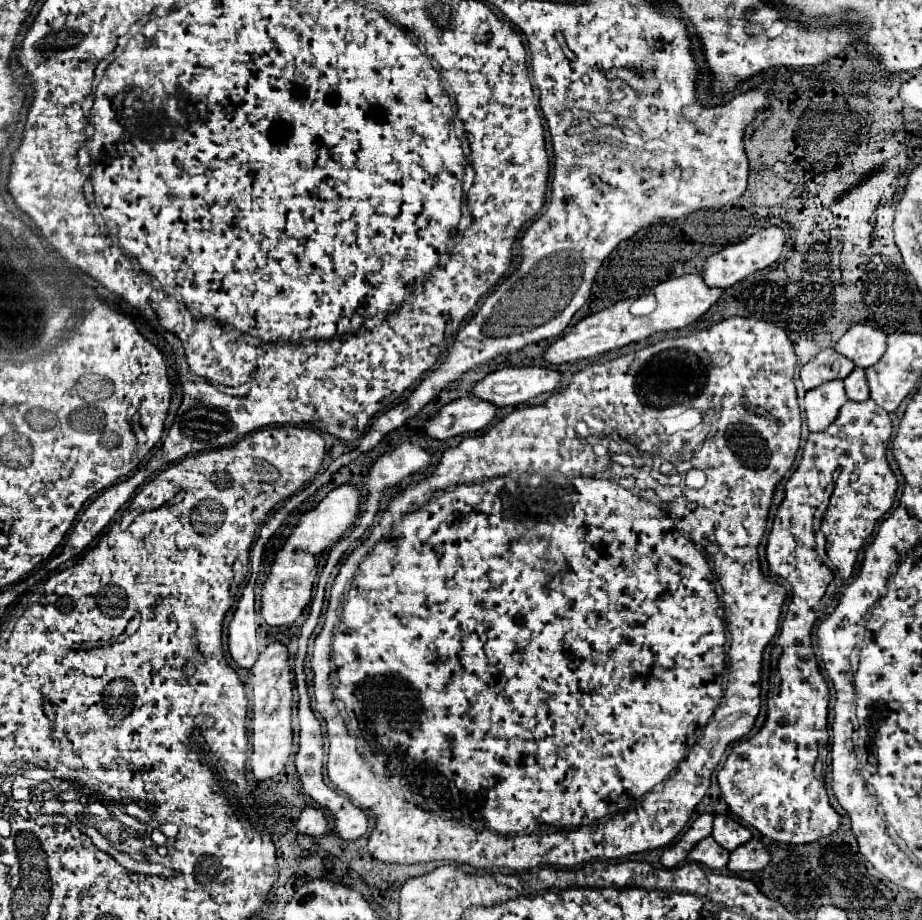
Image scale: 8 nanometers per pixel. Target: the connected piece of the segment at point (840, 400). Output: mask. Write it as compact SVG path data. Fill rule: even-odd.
M824 382L824 386L818 386L816 390L808 390L804 398L804 410L806 410L806 422L810 432L824 430L836 416L838 410L848 400L844 392L844 384L840 382Z

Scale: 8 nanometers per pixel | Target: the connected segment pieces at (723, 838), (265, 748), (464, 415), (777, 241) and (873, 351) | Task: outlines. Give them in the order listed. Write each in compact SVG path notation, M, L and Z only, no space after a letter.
M716 816L714 818L714 830L712 830L712 838L726 848L728 852L736 850L740 844L748 842L752 838L750 830L744 828L742 824L738 824L736 820L728 818L728 816Z
M272 642L260 654L258 662L250 668L252 672L252 756L250 768L258 780L268 780L280 774L292 754L292 668L288 658L288 646L282 642Z
M476 396L458 398L446 404L432 420L426 422L426 434L436 440L446 440L476 432L486 428L498 416L498 410L500 408L492 406L492 402L484 402Z
M770 226L770 228L764 228L760 232L756 232L754 236L746 238L744 242L738 242L738 244L732 244L732 246L726 246L724 250L720 250L718 254L710 256L704 264L704 282L708 286L714 286L714 288L728 288L736 282L740 282L742 278L750 276L752 272L756 270L762 270L762 268L768 268L772 266L778 256L782 254L782 248L784 248L784 242L786 242L786 234L782 228L778 226Z
M856 324L848 328L848 332L836 342L834 348L846 358L852 358L856 366L870 368L884 356L886 338L888 336L882 330Z

